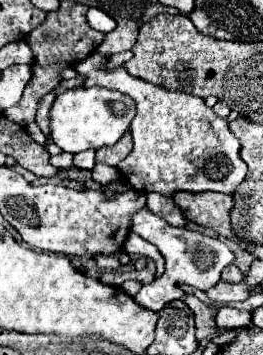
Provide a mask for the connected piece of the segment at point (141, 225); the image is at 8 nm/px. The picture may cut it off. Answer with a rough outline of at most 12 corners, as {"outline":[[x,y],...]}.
{"outline":[[145,207],[131,231],[153,243],[165,273],[133,297],[159,307],[181,283],[207,291],[235,253],[217,237],[173,227]]}

